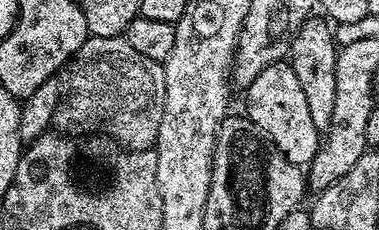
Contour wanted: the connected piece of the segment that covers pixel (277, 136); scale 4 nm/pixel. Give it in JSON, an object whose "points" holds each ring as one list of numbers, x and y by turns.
{"points":[[276,63,267,65,253,83,246,86,248,109,245,116,253,122,263,136,285,155,289,163,297,167,310,166,313,155,317,155,321,131,313,127,313,119,309,119,309,106,305,94,301,92,301,82,293,75,290,64]]}

